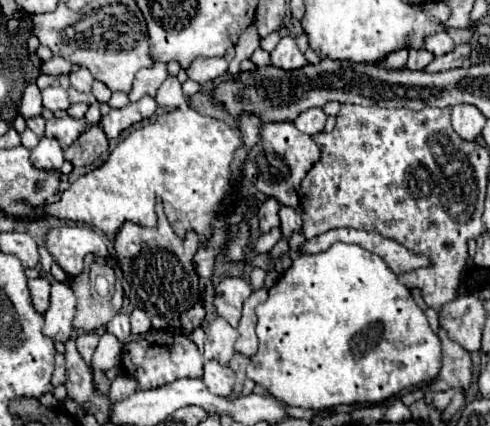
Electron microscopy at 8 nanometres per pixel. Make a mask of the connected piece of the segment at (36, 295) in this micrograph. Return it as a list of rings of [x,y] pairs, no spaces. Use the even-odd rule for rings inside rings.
[[[38,277],[38,279],[30,279],[28,287],[30,287],[30,293],[32,293],[34,307],[40,313],[46,313],[48,307],[50,307],[50,283],[46,279]]]

